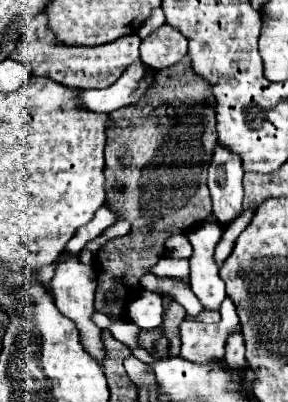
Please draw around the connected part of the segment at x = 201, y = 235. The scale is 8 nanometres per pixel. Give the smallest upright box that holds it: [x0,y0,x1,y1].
[187,215,225,309]

